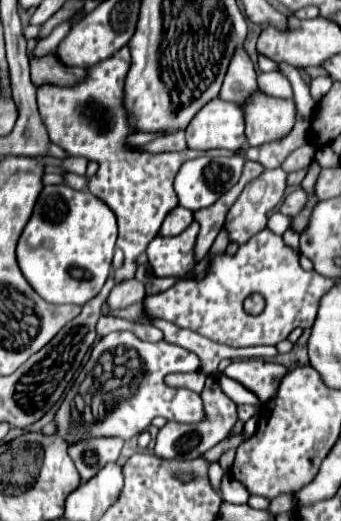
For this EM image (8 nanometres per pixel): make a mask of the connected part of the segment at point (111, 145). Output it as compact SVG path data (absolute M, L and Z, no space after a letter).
M124 46L114 56L88 68L84 82L76 82L74 86L42 84L36 92L38 110L50 140L70 156L84 156L98 162L96 176L88 178L88 190L104 200L118 218L118 246L124 252L124 264L114 270L116 284L134 278L138 256L146 252L148 244L158 236L164 216L178 206L172 182L182 162L204 154L196 150L152 154L140 152L126 142L128 136L136 134L124 106L124 78L128 66L132 66L132 60L128 46Z

